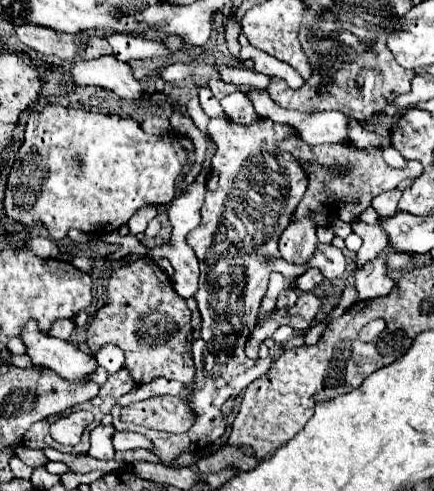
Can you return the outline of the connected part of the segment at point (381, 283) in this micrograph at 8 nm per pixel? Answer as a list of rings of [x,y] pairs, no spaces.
[[[386,247],[374,261],[366,263],[356,273],[356,289],[360,293],[360,299],[366,301],[366,299],[382,297],[392,291],[394,279],[388,277],[388,265],[386,265],[388,253],[394,253],[394,247]]]

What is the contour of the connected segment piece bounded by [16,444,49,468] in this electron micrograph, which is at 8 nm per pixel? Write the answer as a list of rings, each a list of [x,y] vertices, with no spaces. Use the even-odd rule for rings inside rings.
[[[22,444],[17,447],[16,454],[18,457],[32,468],[45,466],[49,461],[43,454],[42,450],[30,449]]]

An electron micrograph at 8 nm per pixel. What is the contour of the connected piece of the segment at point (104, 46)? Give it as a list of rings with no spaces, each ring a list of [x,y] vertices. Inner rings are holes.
[[[94,37],[88,43],[88,49],[84,53],[80,53],[80,57],[82,59],[94,59],[94,57],[100,57],[100,55],[110,55],[110,53],[112,53],[112,47],[108,45],[108,41]]]

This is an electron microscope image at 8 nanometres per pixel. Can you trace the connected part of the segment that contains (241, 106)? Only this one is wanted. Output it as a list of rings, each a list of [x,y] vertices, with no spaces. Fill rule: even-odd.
[[[240,91],[224,97],[220,100],[220,104],[224,109],[224,113],[226,113],[226,117],[232,119],[234,123],[252,125],[252,123],[256,123],[256,121],[262,119],[262,117],[254,111],[252,101]]]

